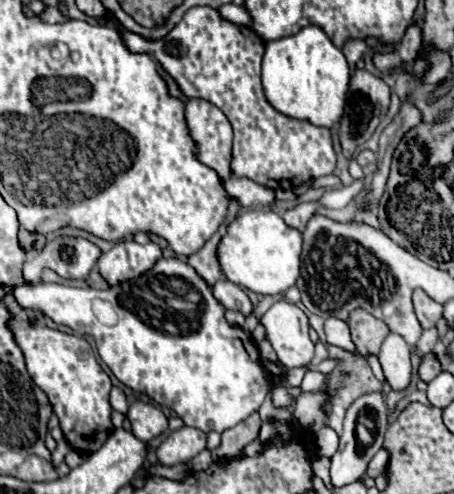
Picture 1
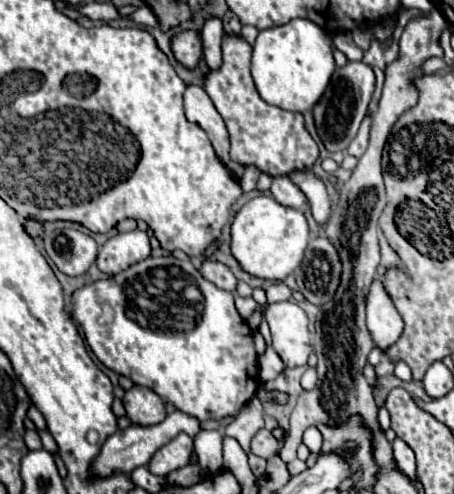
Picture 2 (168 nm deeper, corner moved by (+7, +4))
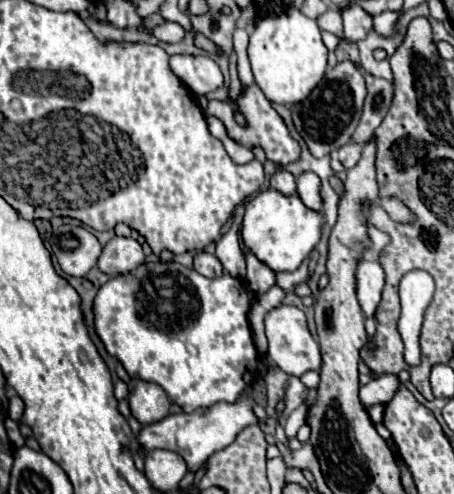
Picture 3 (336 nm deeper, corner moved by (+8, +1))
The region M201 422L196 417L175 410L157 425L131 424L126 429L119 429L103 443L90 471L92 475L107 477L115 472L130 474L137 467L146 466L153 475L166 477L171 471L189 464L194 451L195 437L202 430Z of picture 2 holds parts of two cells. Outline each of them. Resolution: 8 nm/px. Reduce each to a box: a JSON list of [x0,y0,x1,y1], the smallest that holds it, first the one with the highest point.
[[90,410,202,477],[146,433,194,477]]

